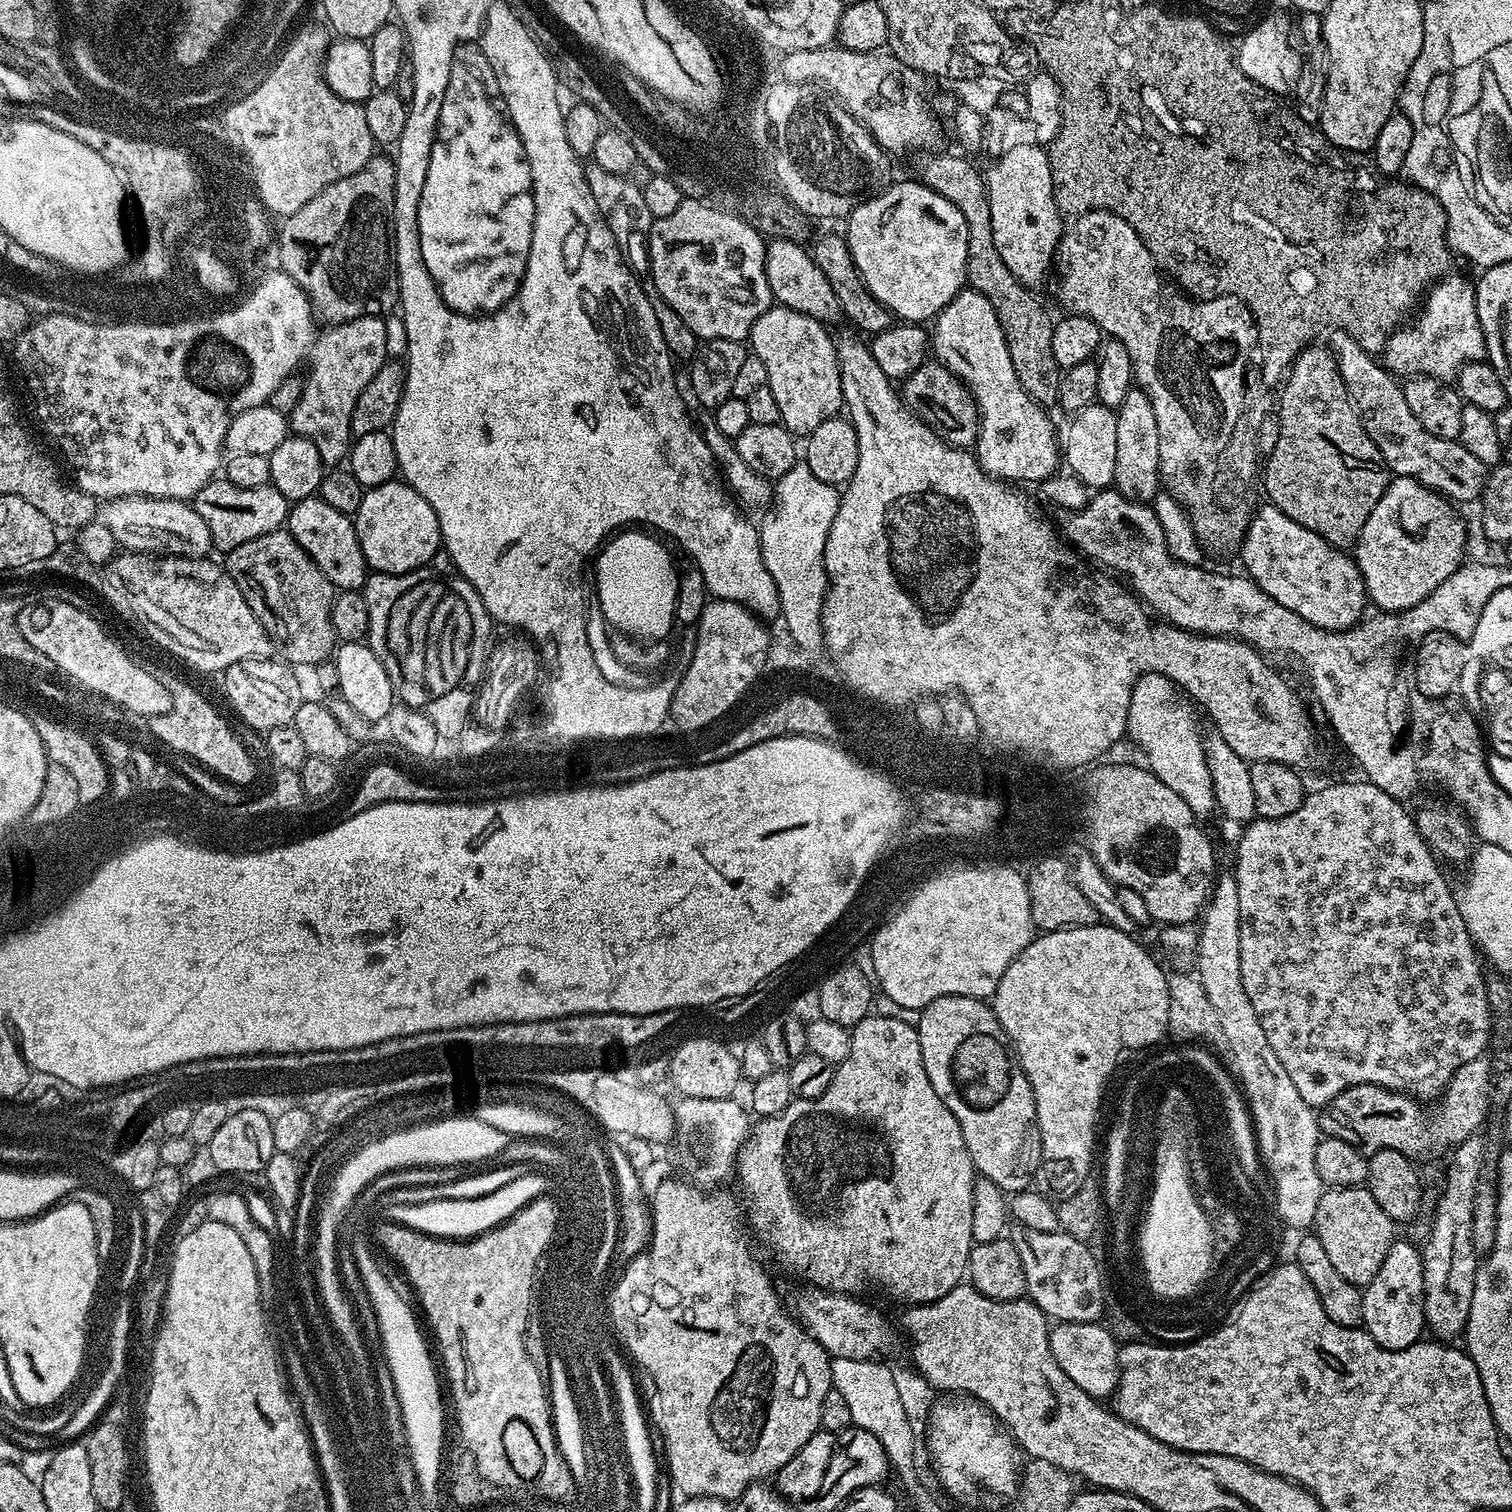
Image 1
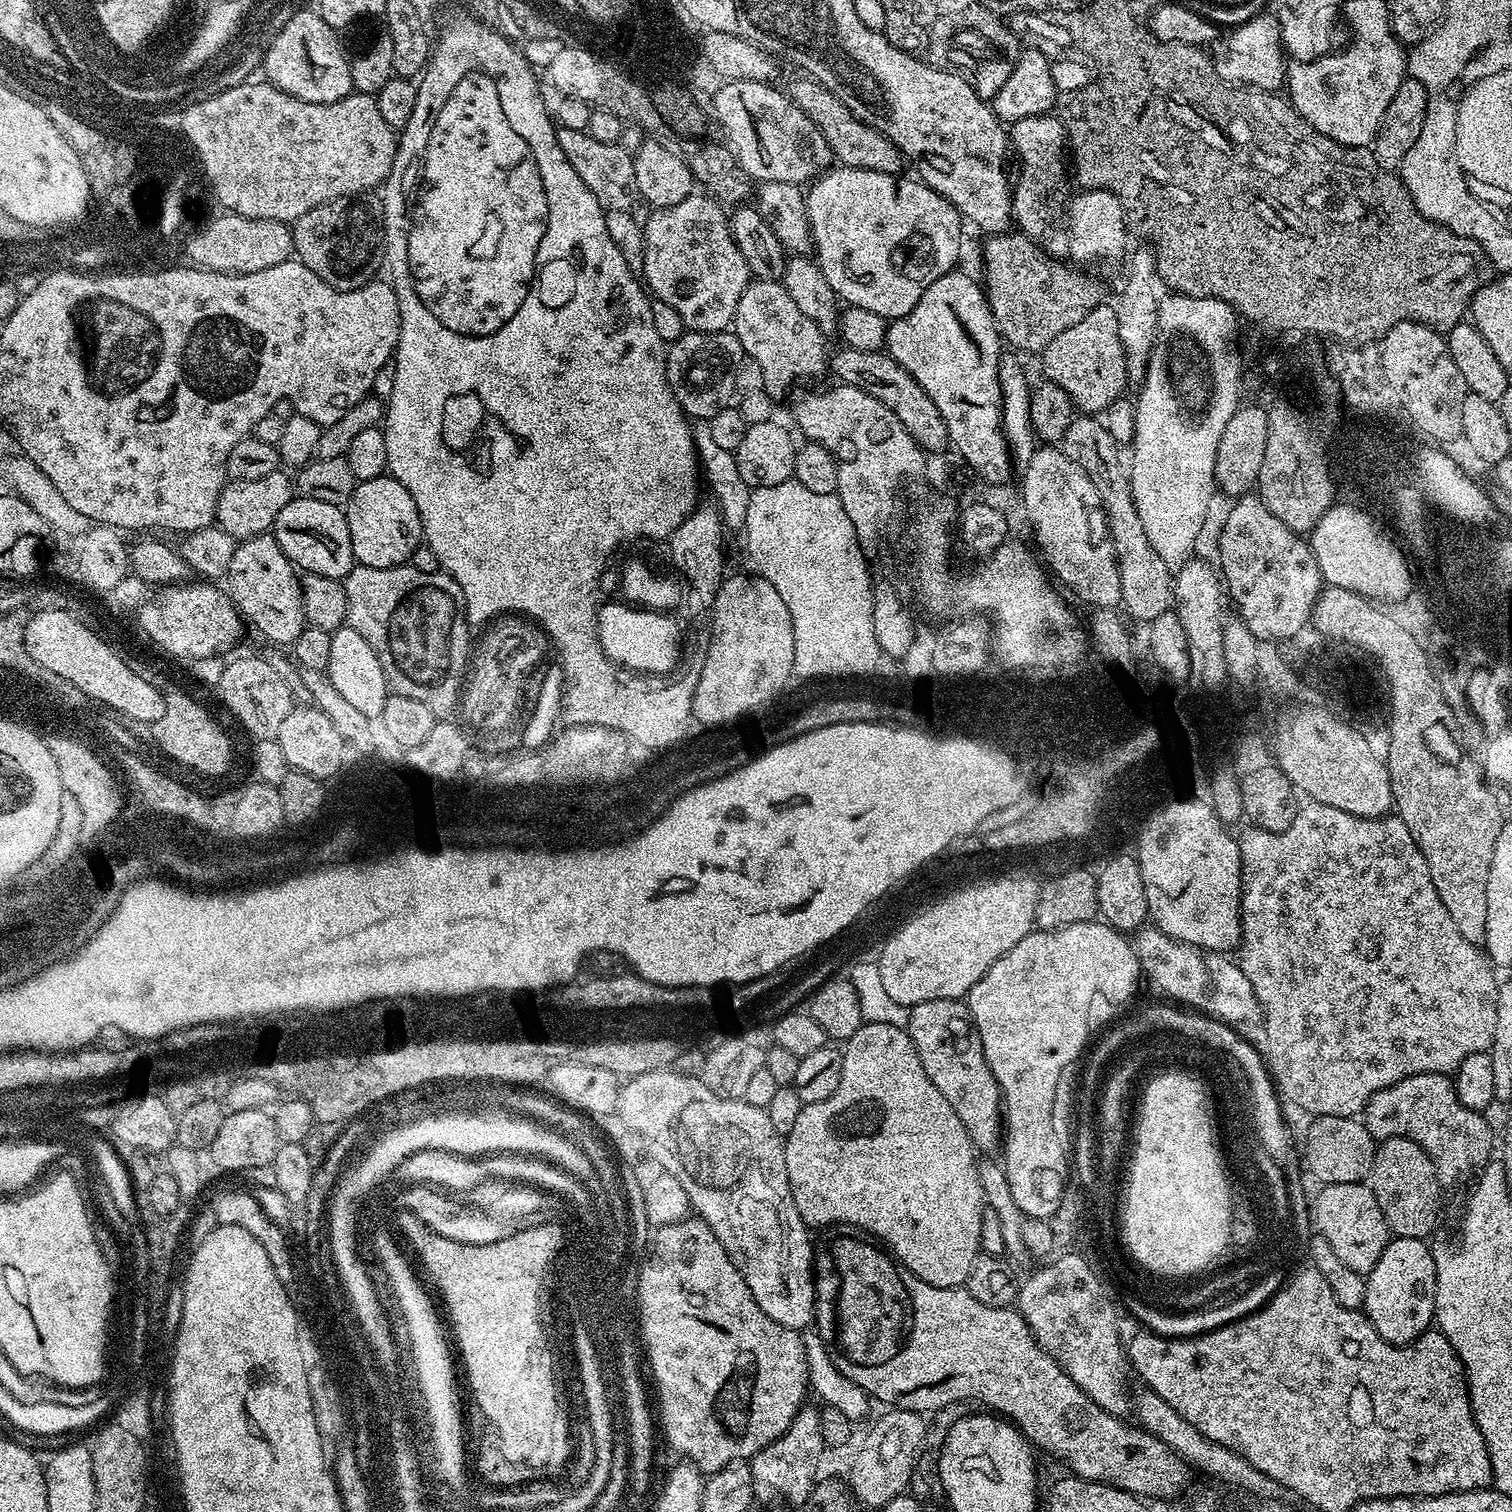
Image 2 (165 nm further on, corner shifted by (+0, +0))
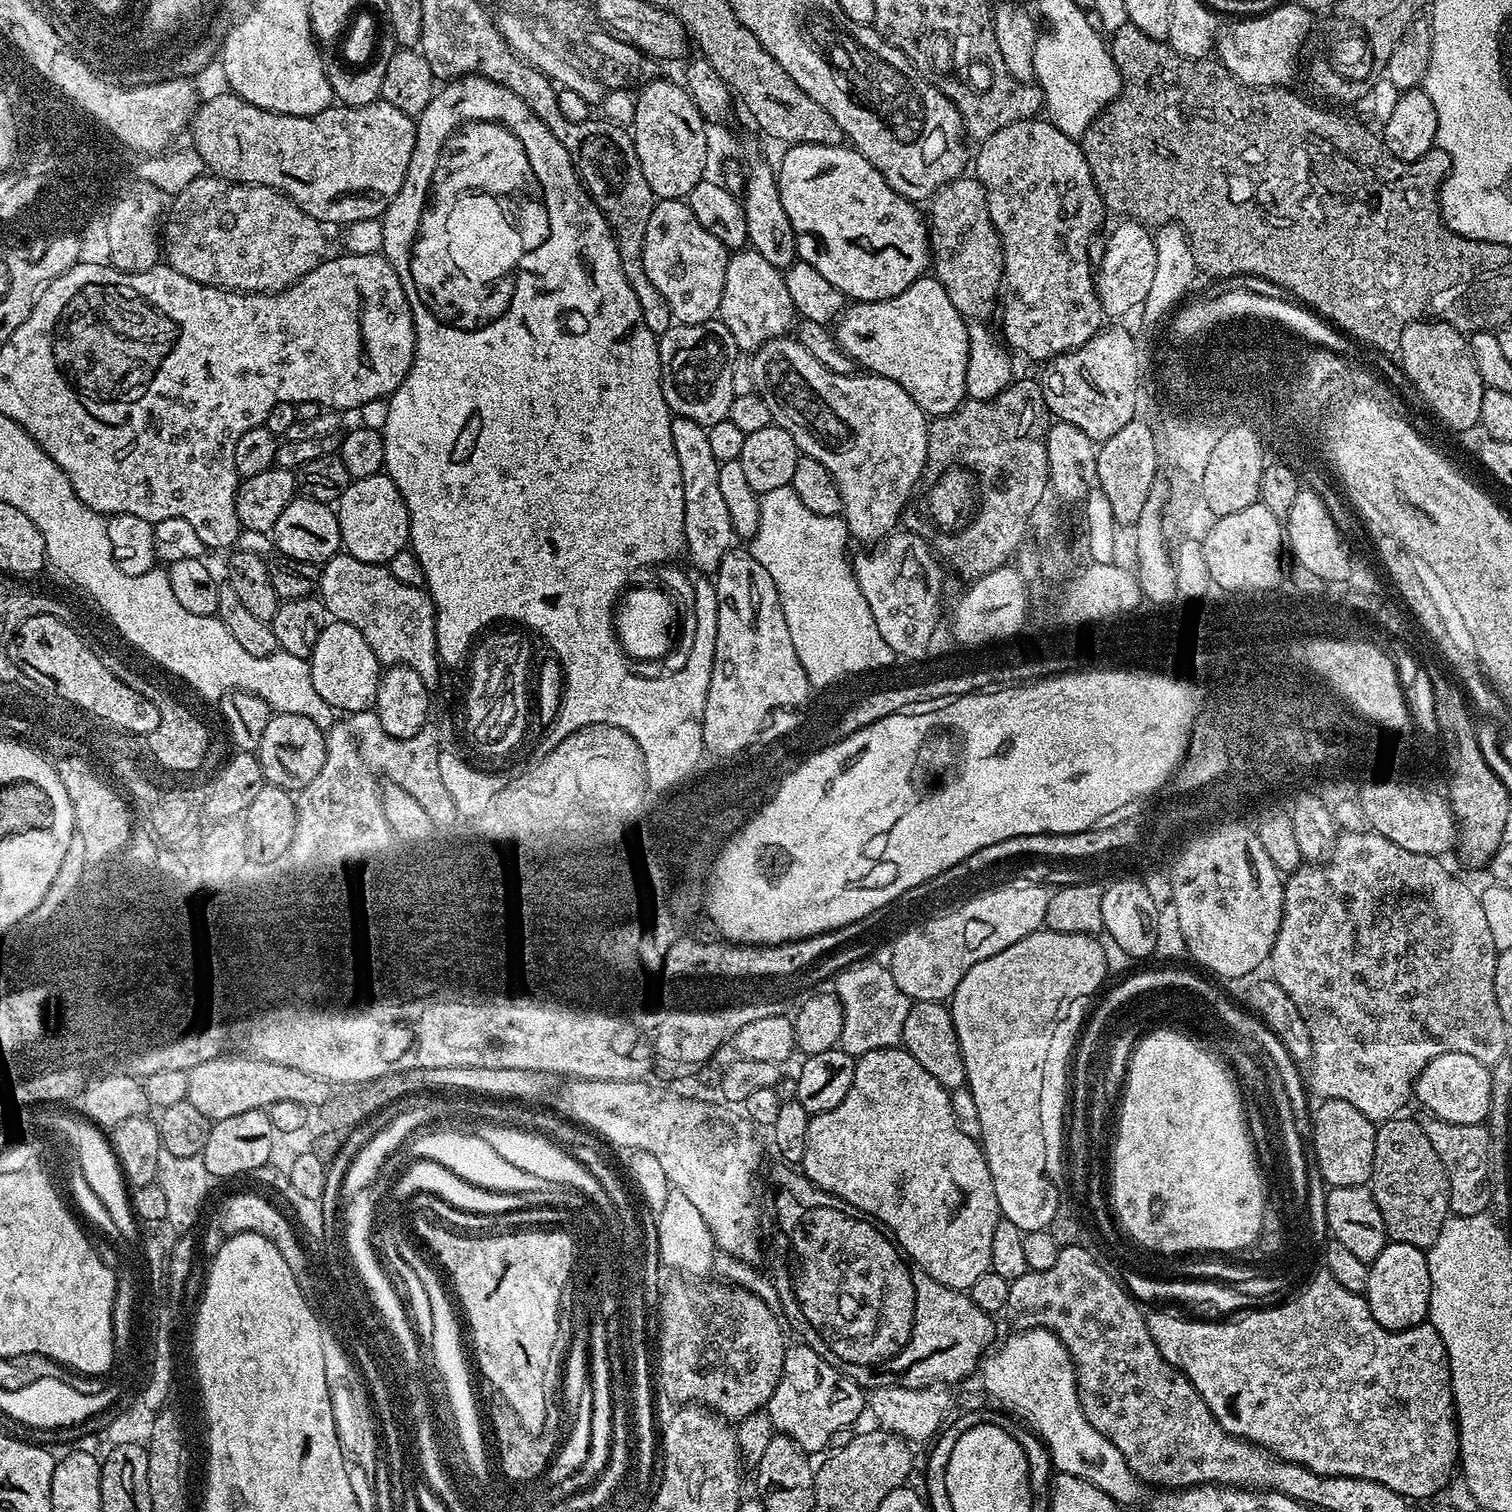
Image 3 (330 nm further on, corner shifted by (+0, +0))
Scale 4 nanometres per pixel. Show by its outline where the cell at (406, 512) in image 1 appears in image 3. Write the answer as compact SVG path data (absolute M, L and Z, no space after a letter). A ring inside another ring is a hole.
M386 474L358 478L346 486L334 511L340 527L340 542L347 555L362 562L387 565L398 550L409 547L408 507L394 482Z

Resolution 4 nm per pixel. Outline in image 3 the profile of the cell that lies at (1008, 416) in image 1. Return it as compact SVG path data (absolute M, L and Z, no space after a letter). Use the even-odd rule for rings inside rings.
M925 274L919 276L918 279L911 284L906 290L902 290L902 294L898 294L889 300L862 300L859 302L852 302L845 307L844 311L840 313L838 319L834 324L834 335L836 341L840 344L847 356L853 360L857 365L860 364L861 369L867 370L869 373L877 376L885 376L894 382L898 382L898 386L902 386L902 390L906 390L906 394L910 394L910 398L914 398L914 402L918 402L918 406L929 417L935 418L937 416L949 416L956 407L964 403L966 399L966 362L968 361L968 325L969 321L964 315L957 310L954 302L950 302L950 294L946 294L946 290L942 286L942 282L936 280L935 275Z

